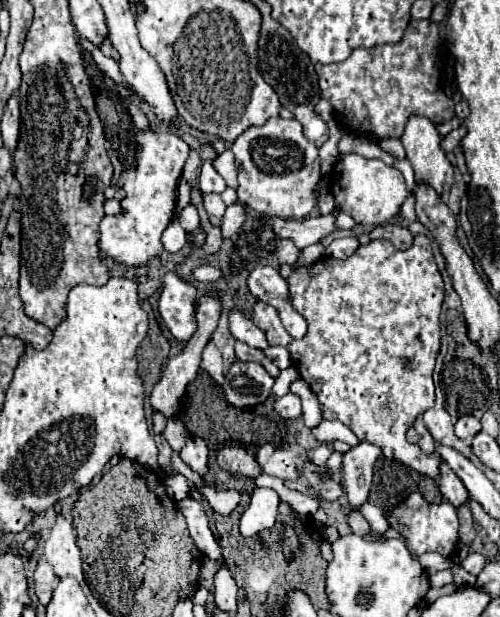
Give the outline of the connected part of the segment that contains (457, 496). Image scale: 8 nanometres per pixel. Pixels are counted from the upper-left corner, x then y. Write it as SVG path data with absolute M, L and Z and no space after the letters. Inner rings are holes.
M442 461L440 463L440 479L438 479L438 487L440 487L440 493L454 505L454 507L460 507L468 501L468 493L466 493L466 487L462 485L462 481L458 481L456 473Z

